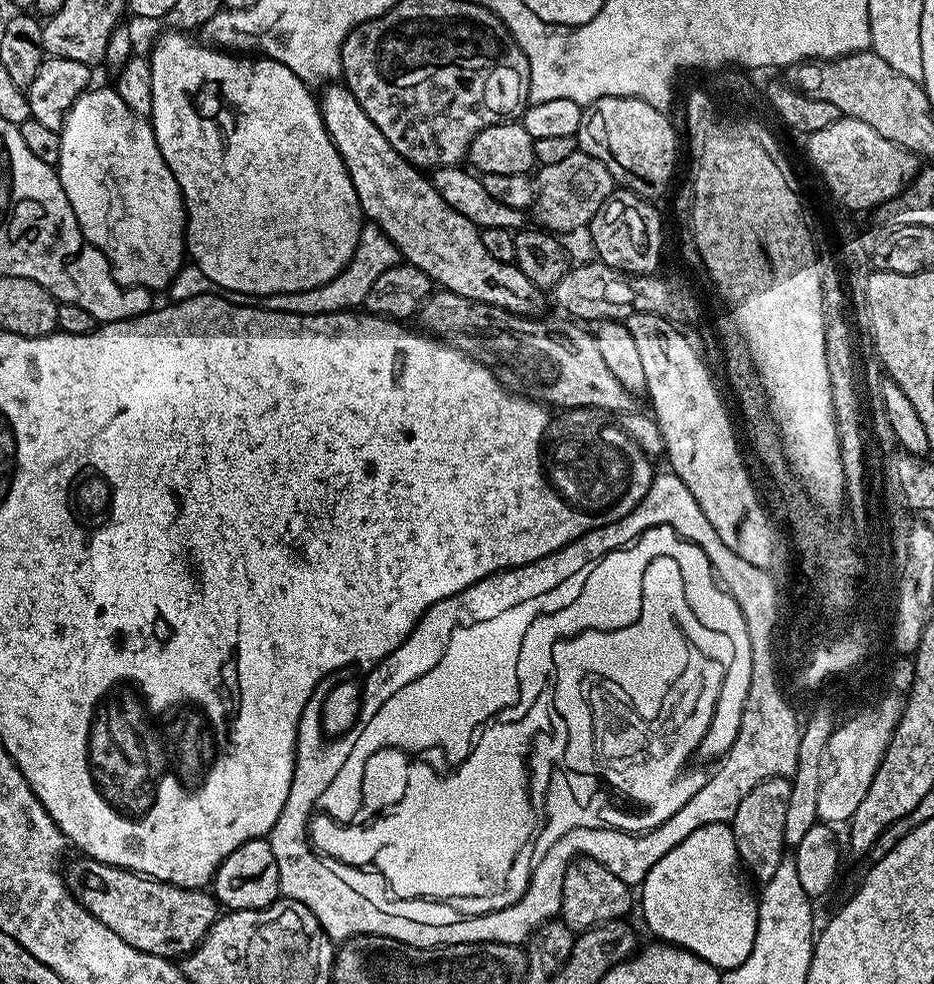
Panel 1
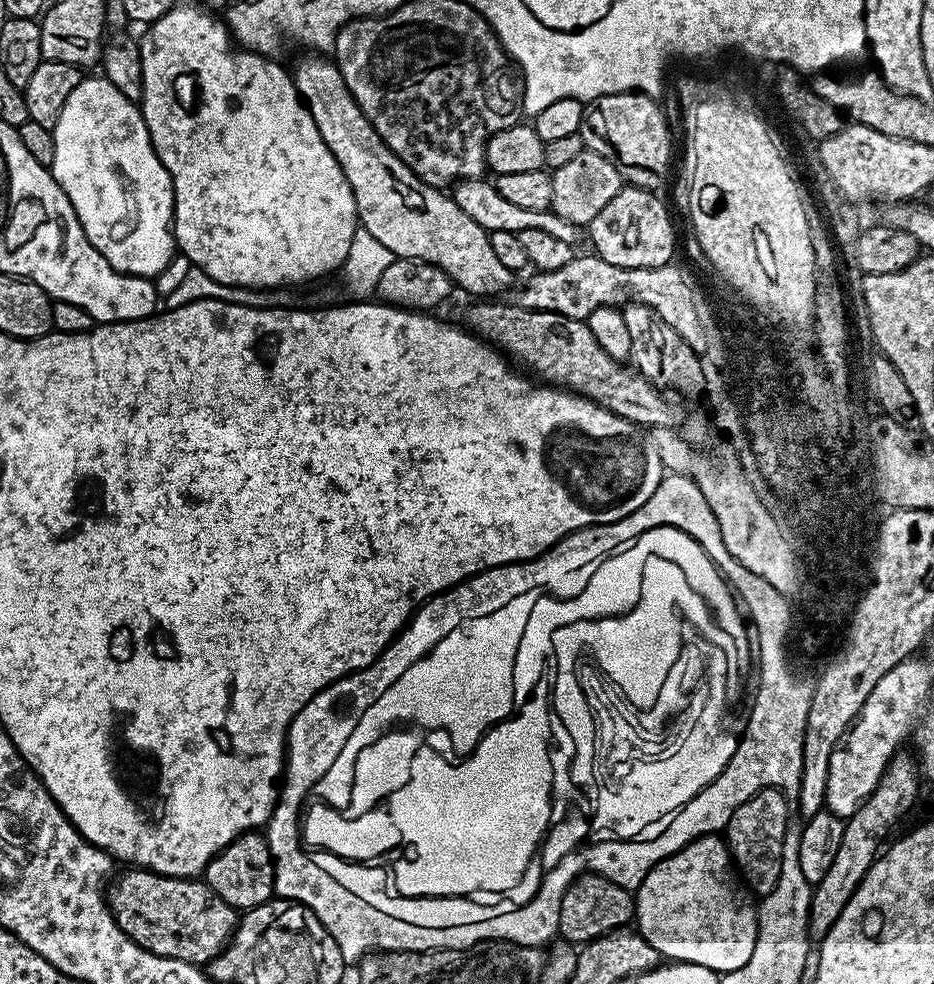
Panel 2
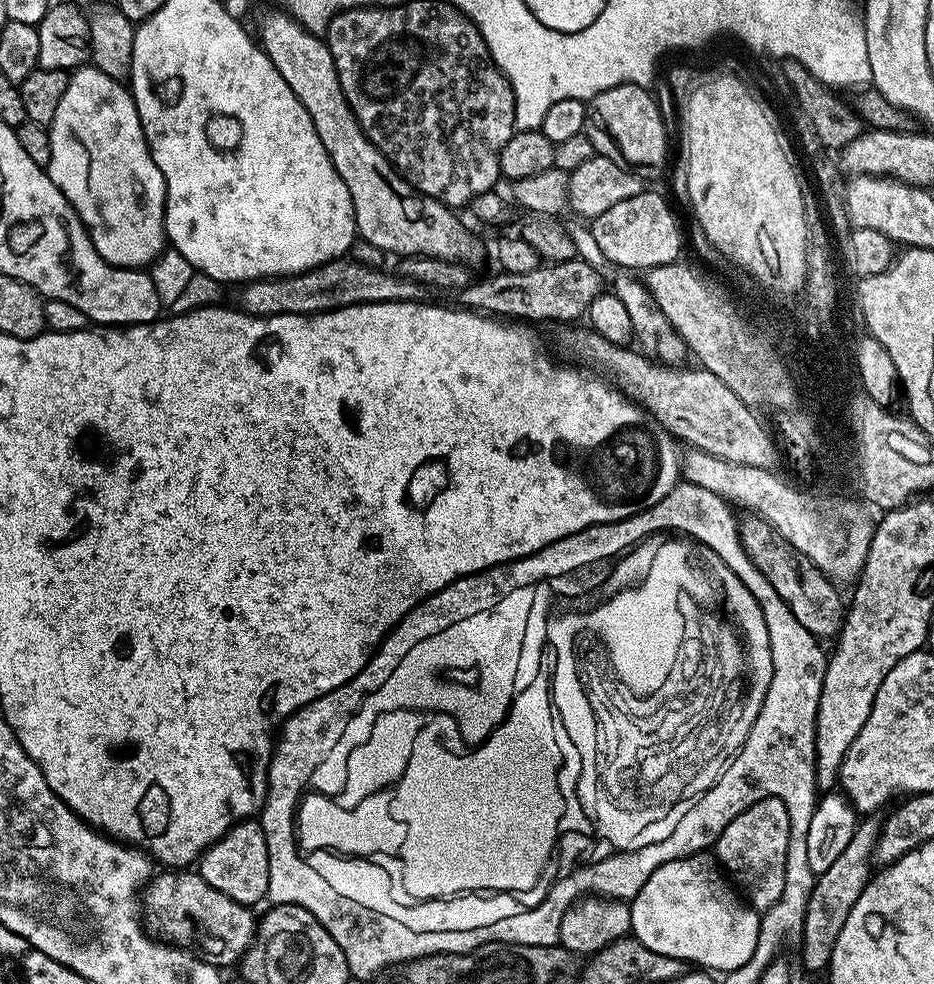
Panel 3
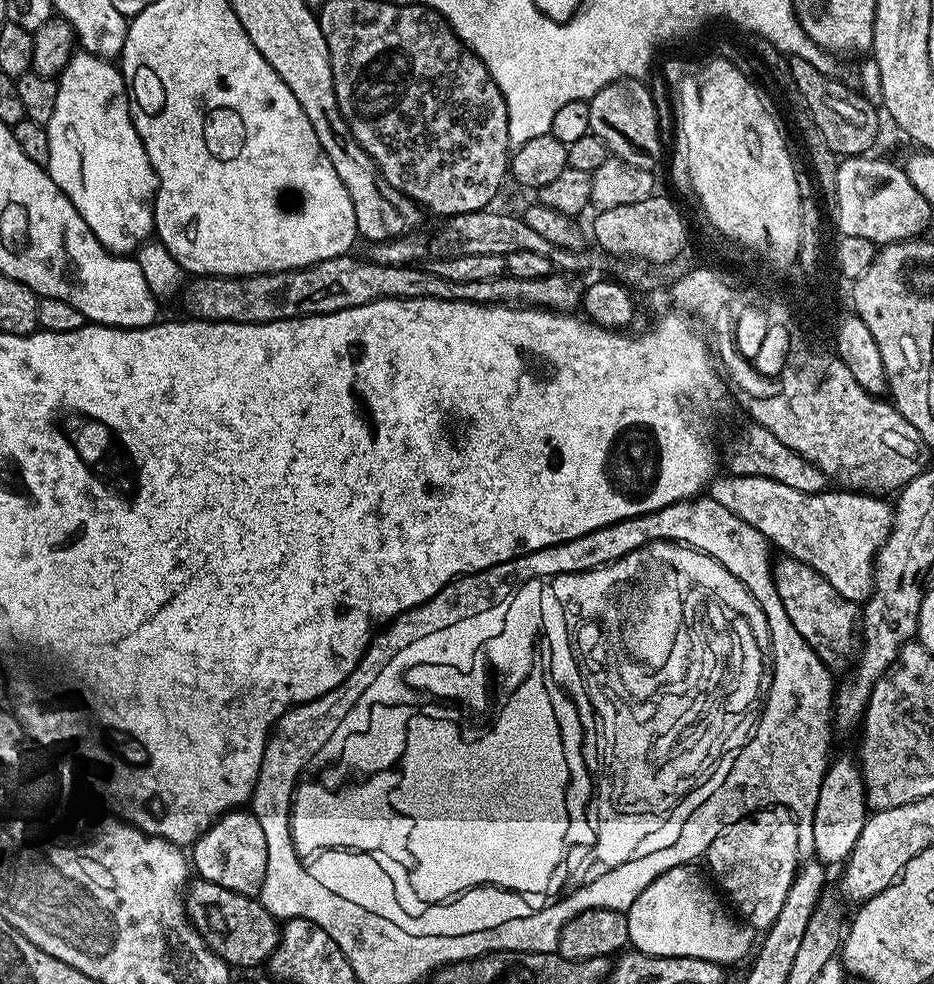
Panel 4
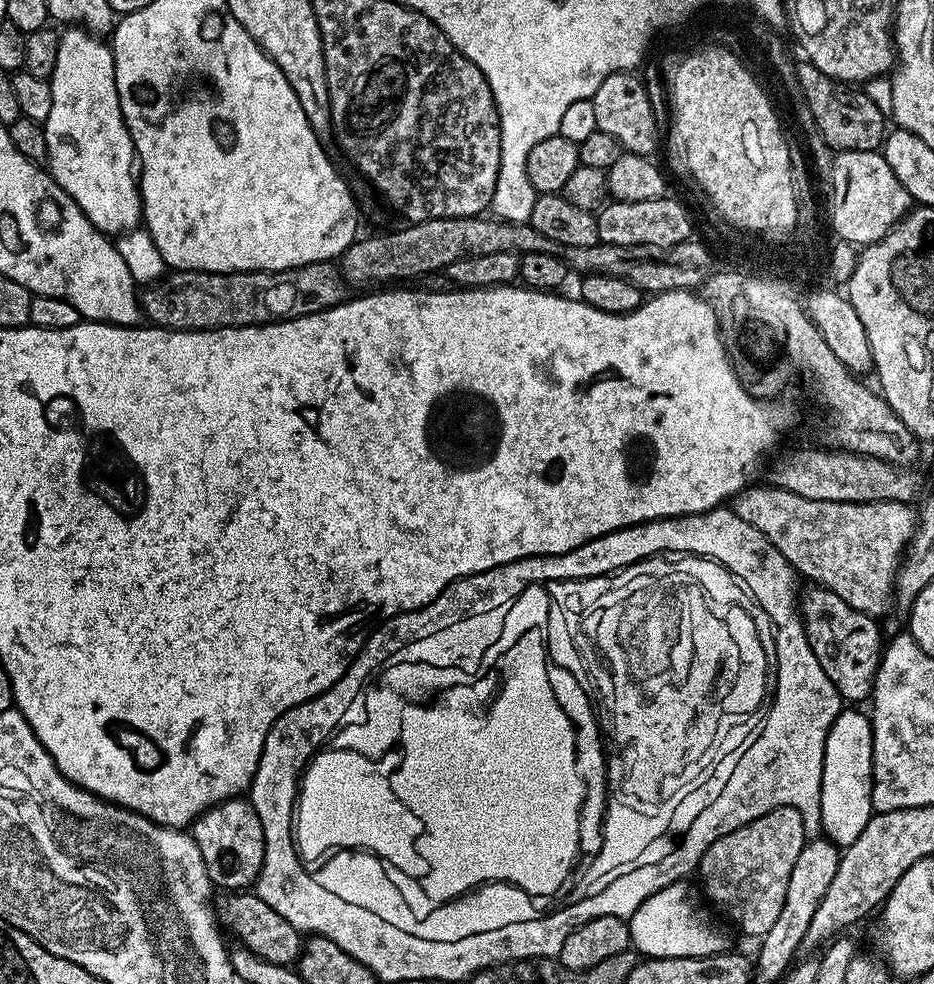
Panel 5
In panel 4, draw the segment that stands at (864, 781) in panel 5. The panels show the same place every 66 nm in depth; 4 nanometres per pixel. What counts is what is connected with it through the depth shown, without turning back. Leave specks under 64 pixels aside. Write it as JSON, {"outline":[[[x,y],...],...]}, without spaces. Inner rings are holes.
{"outline":[[[840,756],[831,761],[824,774],[824,787],[818,794],[816,807],[816,843],[815,859],[821,864],[839,865],[847,860],[848,853],[854,850],[854,842],[858,842],[858,834],[862,834],[862,826],[866,819],[866,801],[864,799],[864,773],[859,763],[848,756]]]}

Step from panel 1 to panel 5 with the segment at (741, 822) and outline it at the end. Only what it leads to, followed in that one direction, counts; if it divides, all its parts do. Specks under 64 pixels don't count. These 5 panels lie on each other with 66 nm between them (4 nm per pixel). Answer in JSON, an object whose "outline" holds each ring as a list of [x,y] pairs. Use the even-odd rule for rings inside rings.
{"outline":[[[782,806],[754,818],[754,822],[746,822],[746,826],[738,826],[730,830],[730,834],[720,836],[702,854],[698,865],[698,877],[704,883],[704,892],[745,932],[748,936],[759,938],[774,926],[778,913],[782,910],[782,902],[786,902],[786,886],[790,886],[790,874],[794,870],[794,861],[802,854],[802,846],[806,843],[802,814],[790,806]]]}

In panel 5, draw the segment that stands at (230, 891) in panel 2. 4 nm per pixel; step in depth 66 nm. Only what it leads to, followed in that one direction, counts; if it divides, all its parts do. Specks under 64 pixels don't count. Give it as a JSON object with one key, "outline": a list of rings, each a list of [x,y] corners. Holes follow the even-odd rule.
{"outline":[[[233,798],[216,804],[192,821],[190,835],[202,854],[206,874],[217,889],[248,890],[255,885],[264,865],[266,842],[262,818],[258,818],[251,799]]]}

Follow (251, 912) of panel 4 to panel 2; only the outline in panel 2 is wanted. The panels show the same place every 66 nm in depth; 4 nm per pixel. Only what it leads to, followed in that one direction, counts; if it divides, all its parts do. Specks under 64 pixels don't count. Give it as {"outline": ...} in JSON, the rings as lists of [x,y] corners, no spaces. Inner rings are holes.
{"outline":[[[138,867],[124,871],[128,872],[111,881],[112,889],[110,884],[106,899],[120,929],[138,946],[159,956],[206,966],[236,933],[237,909],[229,906],[203,879],[163,876]]]}

